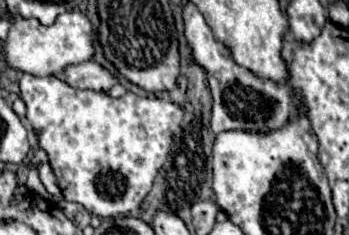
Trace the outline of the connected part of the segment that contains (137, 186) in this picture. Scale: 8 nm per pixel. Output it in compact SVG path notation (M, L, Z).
M32 74L22 76L20 96L26 104L26 118L32 126L32 132L38 134L38 144L48 154L64 198L68 202L78 202L100 218L128 214L140 208L170 152L174 132L184 114L172 100L142 98L132 92L122 98L110 98L108 94L94 90L76 90L60 78L36 78Z

